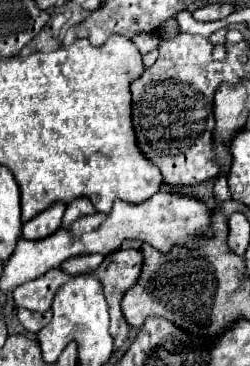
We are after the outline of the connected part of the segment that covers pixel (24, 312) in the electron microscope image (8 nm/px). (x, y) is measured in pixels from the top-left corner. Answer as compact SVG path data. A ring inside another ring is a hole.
M19 308L17 316L19 316L19 322L25 326L25 330L29 330L29 332L39 332L51 320L51 312L37 314L37 312L31 312L27 308Z

